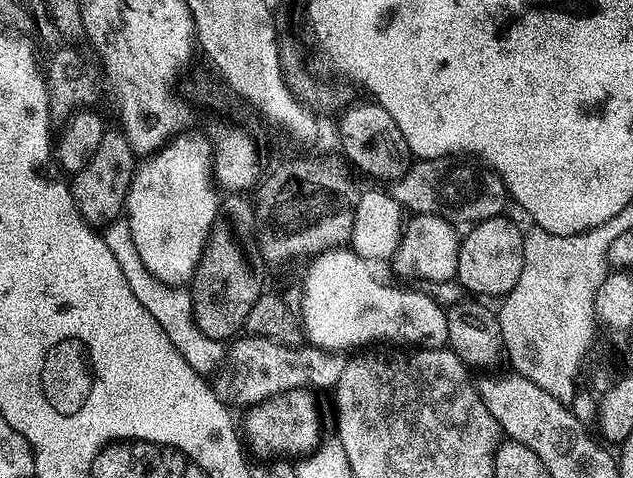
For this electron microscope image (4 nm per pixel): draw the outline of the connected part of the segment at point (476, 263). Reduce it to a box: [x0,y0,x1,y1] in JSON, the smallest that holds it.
[455,216,524,300]

